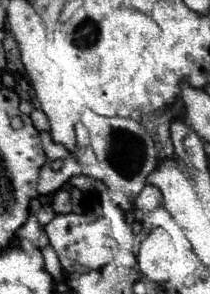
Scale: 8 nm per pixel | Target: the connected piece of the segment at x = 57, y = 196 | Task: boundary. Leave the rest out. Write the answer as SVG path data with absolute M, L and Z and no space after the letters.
M60 189L58 193L54 193L54 197L52 197L52 209L54 209L54 213L70 213L72 211L72 203L70 203L68 191Z

